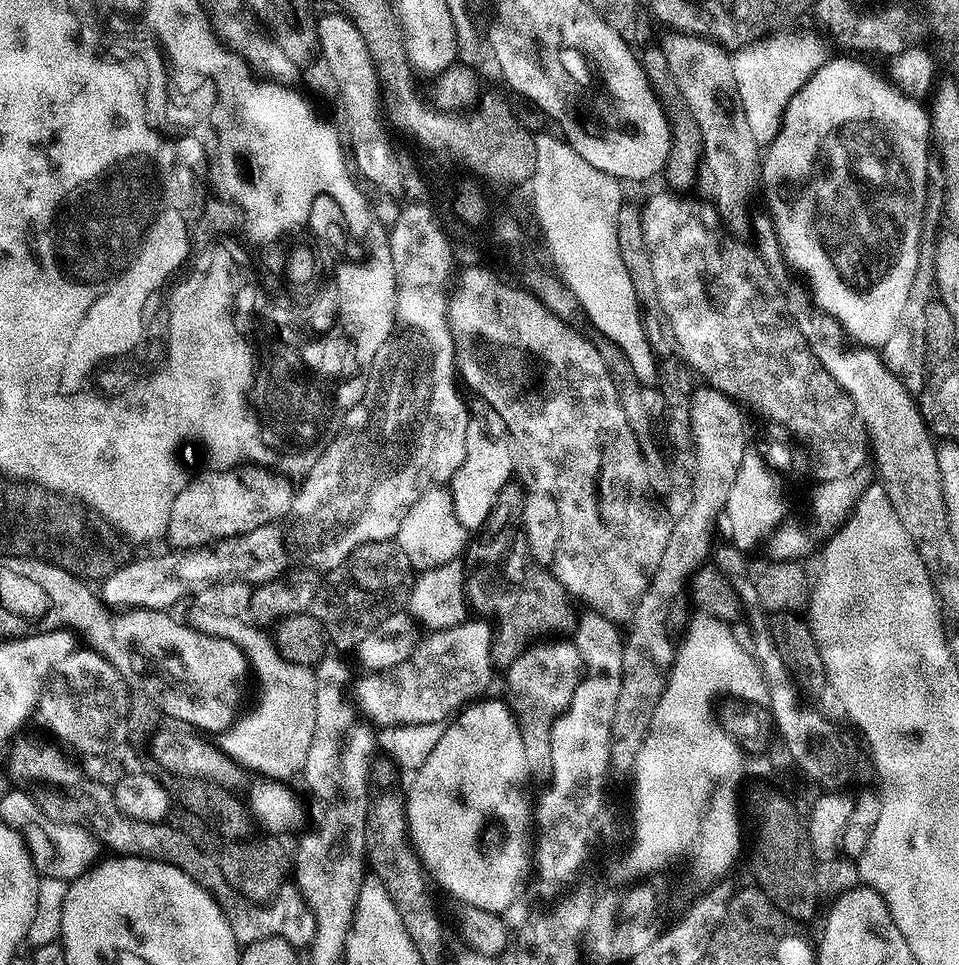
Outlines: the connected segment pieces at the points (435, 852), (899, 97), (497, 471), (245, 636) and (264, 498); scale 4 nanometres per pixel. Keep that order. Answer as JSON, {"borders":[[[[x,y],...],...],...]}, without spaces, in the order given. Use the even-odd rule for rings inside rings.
{"borders":[[[[481,698],[465,707],[445,727],[442,738],[438,746],[434,748],[430,758],[411,777],[412,789],[406,792],[406,817],[408,819],[408,834],[412,842],[412,847],[416,849],[416,855],[420,857],[421,864],[424,865],[427,873],[456,900],[461,900],[461,905],[469,908],[477,908],[486,912],[503,914],[513,902],[521,899],[525,894],[524,883],[528,876],[534,872],[534,800],[528,797],[528,775],[530,769],[526,762],[526,746],[522,746],[522,734],[518,730],[516,715],[512,713],[507,703],[503,699],[488,700]]],[[[840,56],[837,60],[836,57],[830,58],[827,63],[821,66],[821,68],[819,68],[819,70],[817,70],[815,74],[812,75],[812,77],[810,77],[808,81],[801,86],[801,88],[799,88],[799,90],[797,90],[794,94],[794,98],[790,98],[790,102],[786,106],[784,115],[780,118],[780,129],[778,130],[778,134],[773,138],[772,143],[767,145],[766,151],[762,156],[762,167],[759,170],[759,179],[762,181],[762,188],[764,184],[764,196],[768,199],[769,210],[772,211],[772,213],[770,213],[772,227],[776,230],[776,237],[780,243],[780,250],[784,254],[787,267],[791,269],[791,271],[793,268],[794,271],[801,272],[801,274],[808,279],[806,288],[810,293],[811,299],[814,301],[815,307],[819,309],[823,315],[835,321],[838,325],[839,331],[843,333],[845,337],[847,337],[846,335],[849,336],[849,338],[847,337],[849,341],[873,350],[883,349],[885,342],[890,338],[890,334],[893,334],[895,327],[898,326],[898,320],[902,315],[902,310],[905,309],[906,298],[909,297],[909,289],[913,283],[914,272],[918,267],[919,236],[922,234],[923,212],[924,208],[927,206],[928,170],[930,167],[930,161],[928,161],[928,144],[930,148],[930,141],[932,140],[932,122],[930,119],[930,112],[925,105],[924,108],[922,105],[924,104],[921,103],[919,99],[912,99],[912,97],[905,95],[903,90],[896,87],[896,85],[889,80],[889,77],[885,75],[883,71],[881,71],[881,73],[875,72],[870,65],[863,64],[862,61],[855,60],[852,56]]],[[[469,423],[466,430],[466,458],[462,458],[462,466],[458,466],[450,481],[454,514],[458,522],[462,522],[462,526],[469,530],[483,528],[502,486],[508,484],[514,476],[510,450],[503,440],[494,438],[493,433],[481,424]]],[[[193,605],[187,623],[199,632],[234,643],[243,650],[249,669],[258,677],[260,700],[250,714],[241,717],[234,738],[231,755],[241,767],[256,771],[265,779],[286,782],[303,773],[310,745],[313,741],[316,710],[314,690],[316,689],[315,671],[305,664],[290,663],[276,646],[273,637],[261,627],[246,623],[243,617],[214,614],[205,607]]],[[[248,466],[245,472],[241,470],[204,470],[191,477],[188,484],[174,498],[174,506],[170,506],[170,522],[166,533],[171,547],[176,550],[191,550],[193,548],[207,548],[218,540],[229,540],[232,536],[242,536],[260,526],[273,524],[280,520],[292,508],[294,495],[293,485],[268,472],[264,466]]]]}

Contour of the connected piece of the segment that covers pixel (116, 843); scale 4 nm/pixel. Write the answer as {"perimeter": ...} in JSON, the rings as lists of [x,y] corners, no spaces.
{"perimeter":[[[96,784],[92,788],[92,800],[79,800],[72,790],[48,790],[44,800],[39,801],[42,809],[52,820],[59,820],[65,824],[79,824],[88,829],[109,853],[122,856],[141,856],[144,860],[166,862],[170,866],[178,866],[198,886],[202,886],[218,902],[222,914],[226,914],[226,922],[230,922],[230,930],[234,930],[234,938],[241,946],[268,939],[271,936],[281,936],[293,946],[311,945],[316,937],[316,923],[314,914],[301,903],[302,897],[295,883],[286,882],[277,894],[278,904],[272,908],[274,920],[266,920],[266,909],[249,902],[237,894],[228,885],[222,874],[217,857],[207,851],[200,851],[194,842],[178,829],[172,829],[168,822],[142,822],[130,818],[116,805],[113,793],[108,792],[102,785]]]}

